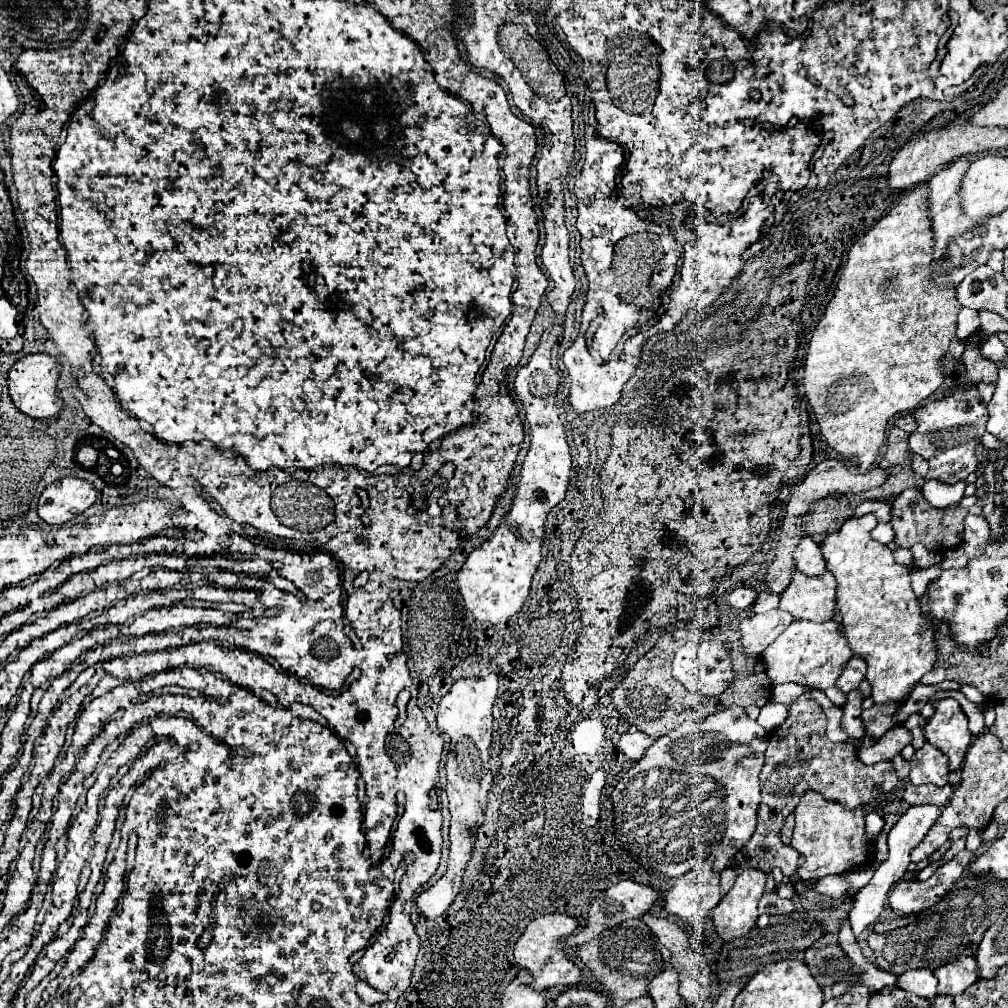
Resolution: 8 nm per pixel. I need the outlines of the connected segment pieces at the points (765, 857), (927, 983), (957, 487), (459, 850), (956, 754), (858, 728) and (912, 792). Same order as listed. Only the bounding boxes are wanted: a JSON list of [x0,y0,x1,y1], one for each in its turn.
[[721,696,901,894],[897,970,937,1000],[923,480,965,508],[417,672,497,918],[925,698,971,770],[841,688,865,740],[903,784,953,808]]

